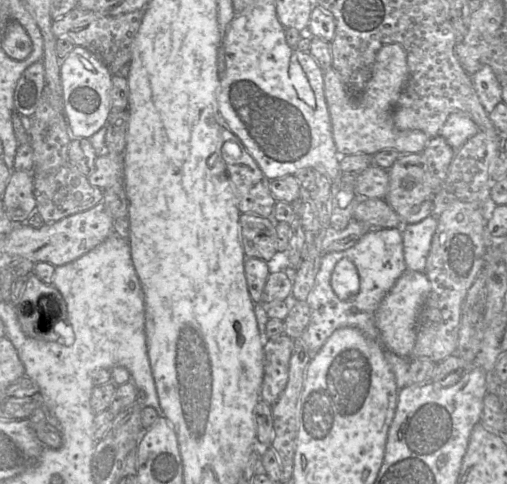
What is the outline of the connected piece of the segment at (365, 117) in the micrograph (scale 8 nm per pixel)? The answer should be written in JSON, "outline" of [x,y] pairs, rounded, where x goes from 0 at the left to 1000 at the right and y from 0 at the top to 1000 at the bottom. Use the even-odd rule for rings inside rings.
{"outline":[[[785,89],[761,91],[744,107],[734,155],[706,200],[696,200],[686,190],[659,140],[639,145],[639,196],[653,246],[657,287],[671,322],[736,322],[757,308],[777,308],[791,320],[834,314],[846,283],[828,269],[787,269],[773,246],[777,221],[803,159],[803,112]]]}

